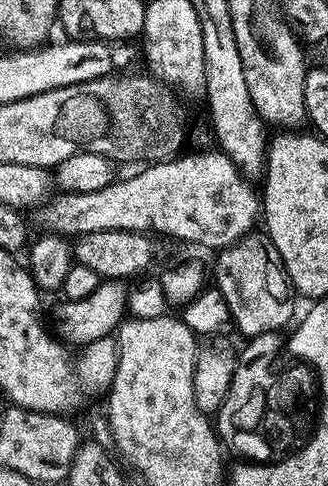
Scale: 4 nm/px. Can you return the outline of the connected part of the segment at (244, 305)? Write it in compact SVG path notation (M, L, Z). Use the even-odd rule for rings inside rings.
M250 231L240 237L234 245L220 250L216 257L215 288L224 295L229 305L232 324L237 324L242 338L275 333L288 326L292 311L291 286L283 259L268 235L261 231Z

